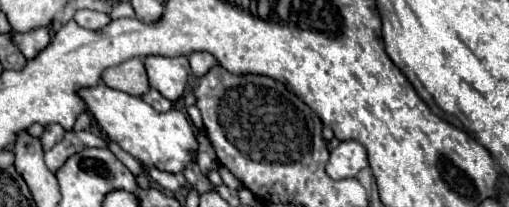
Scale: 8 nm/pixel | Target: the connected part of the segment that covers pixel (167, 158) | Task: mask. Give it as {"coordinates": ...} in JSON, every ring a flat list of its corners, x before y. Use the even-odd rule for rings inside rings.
{"coordinates":[[98,83,96,87,90,89,82,89,80,97,86,101,88,111,94,115,100,129,104,129,104,133,112,141,116,141,144,167,156,167,166,173,182,173,190,163,196,161,198,139,194,133,194,125,190,127,190,121,182,111,172,107,166,113,158,113,140,97,132,97,124,91,110,89,104,83]]}

